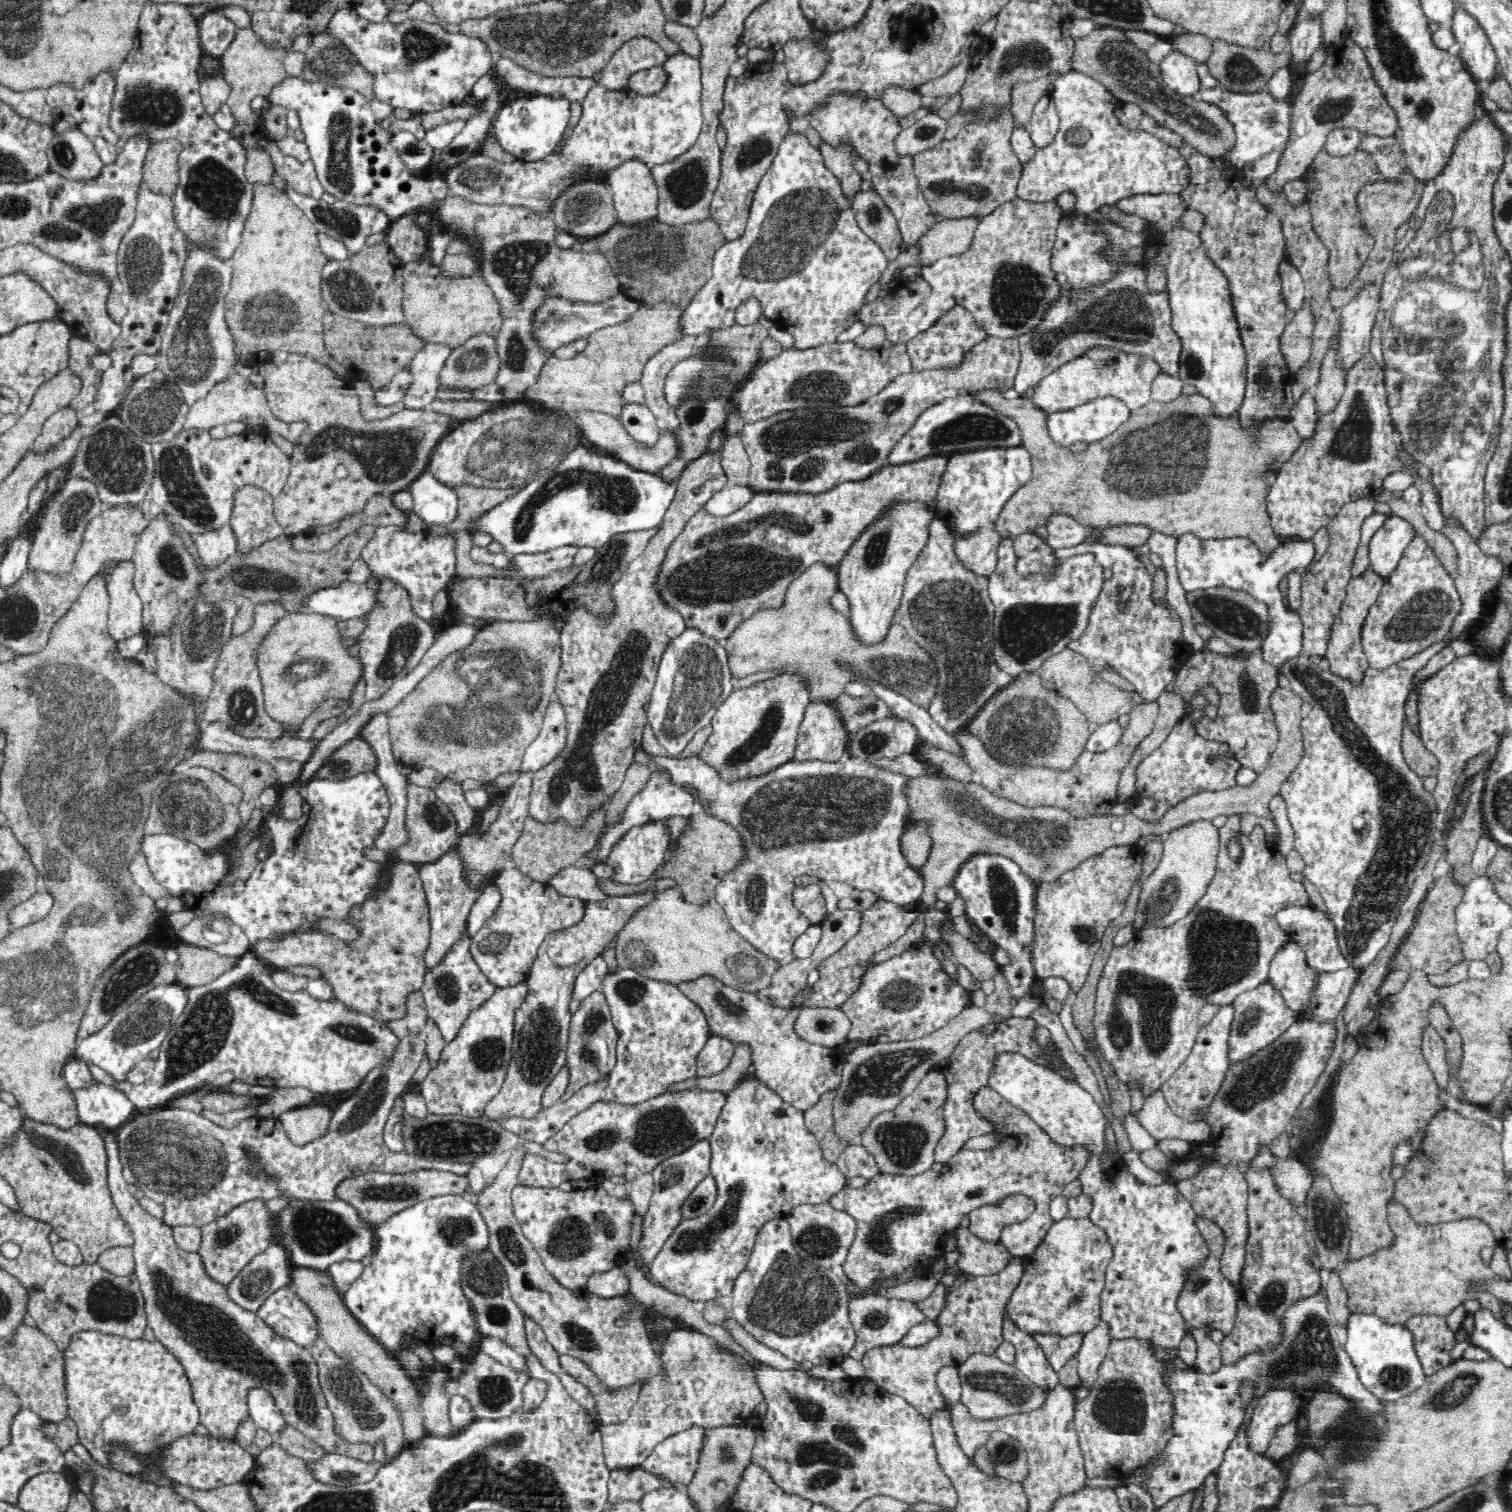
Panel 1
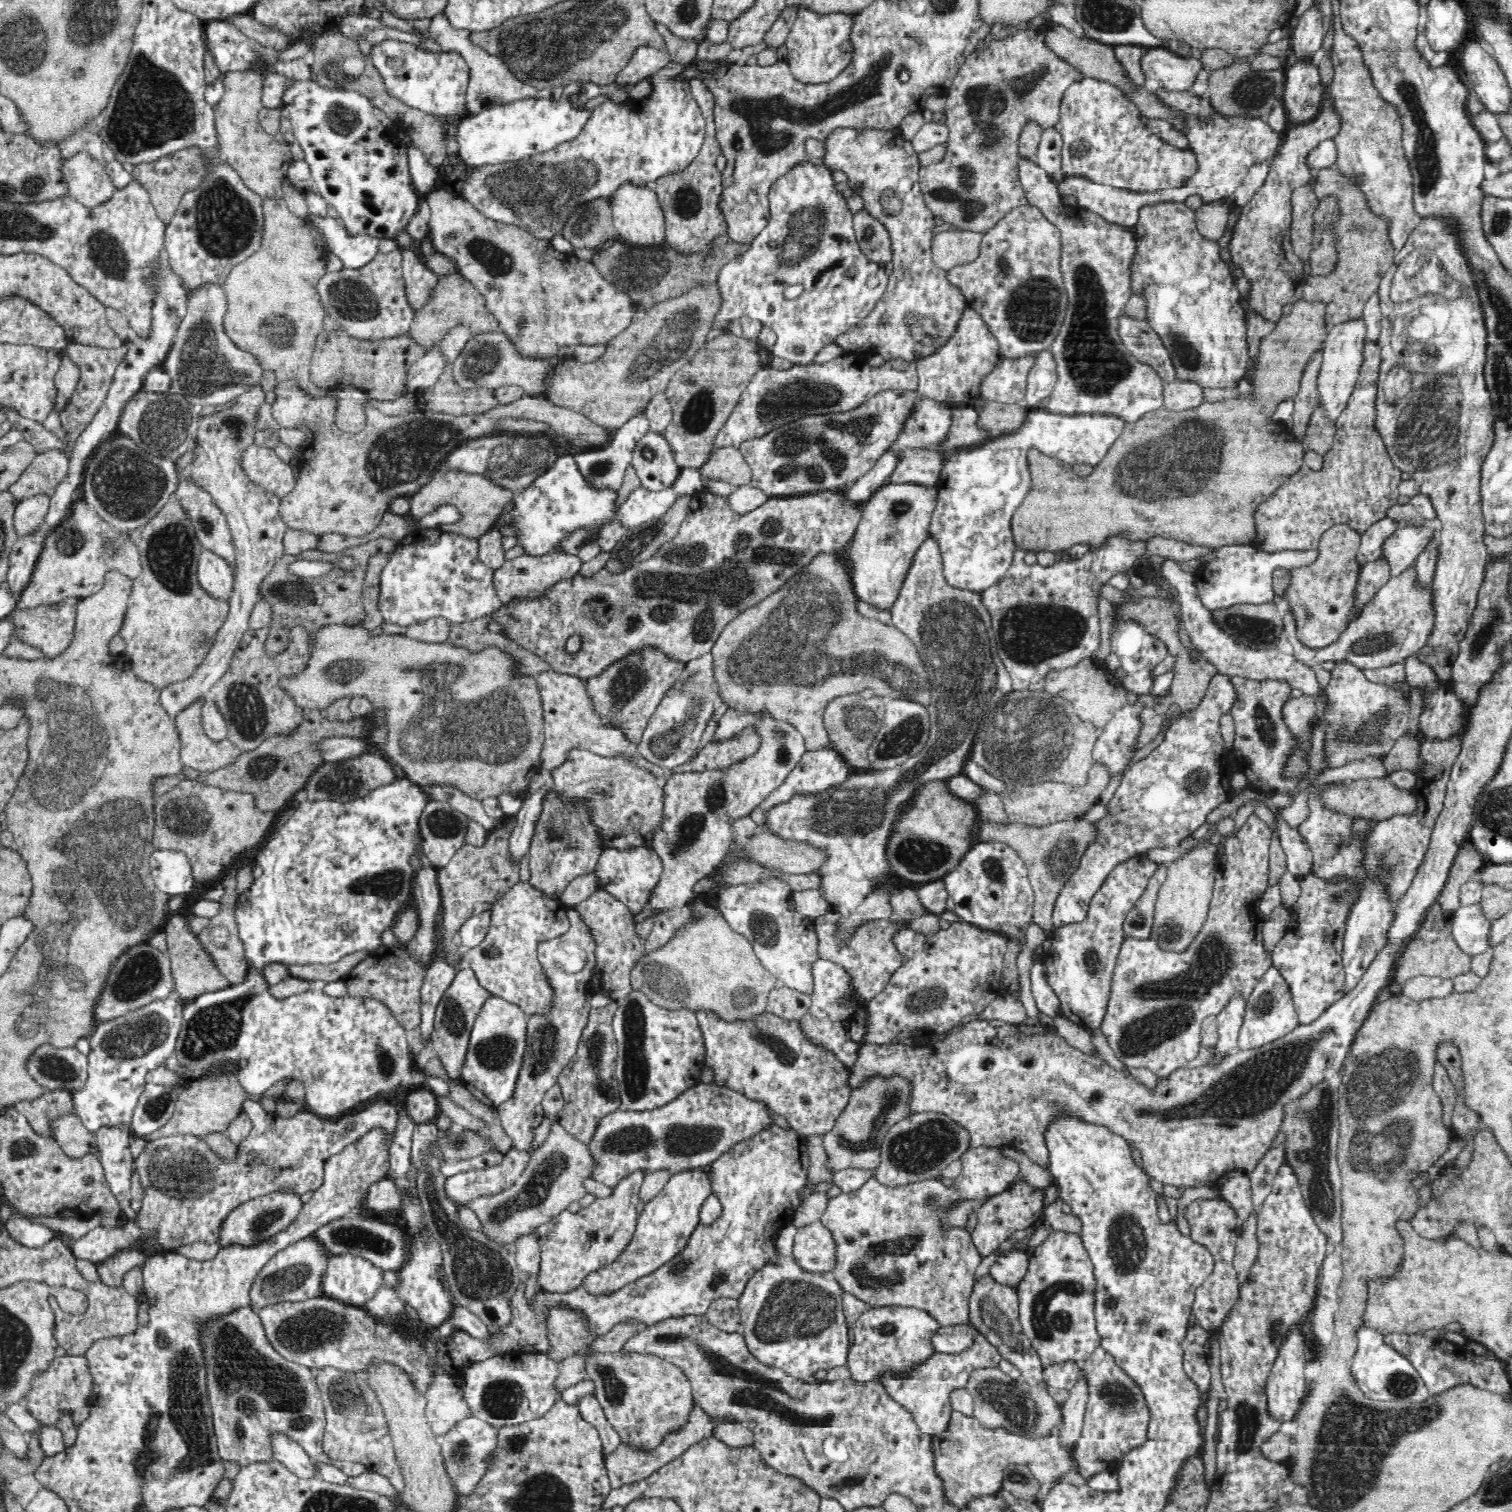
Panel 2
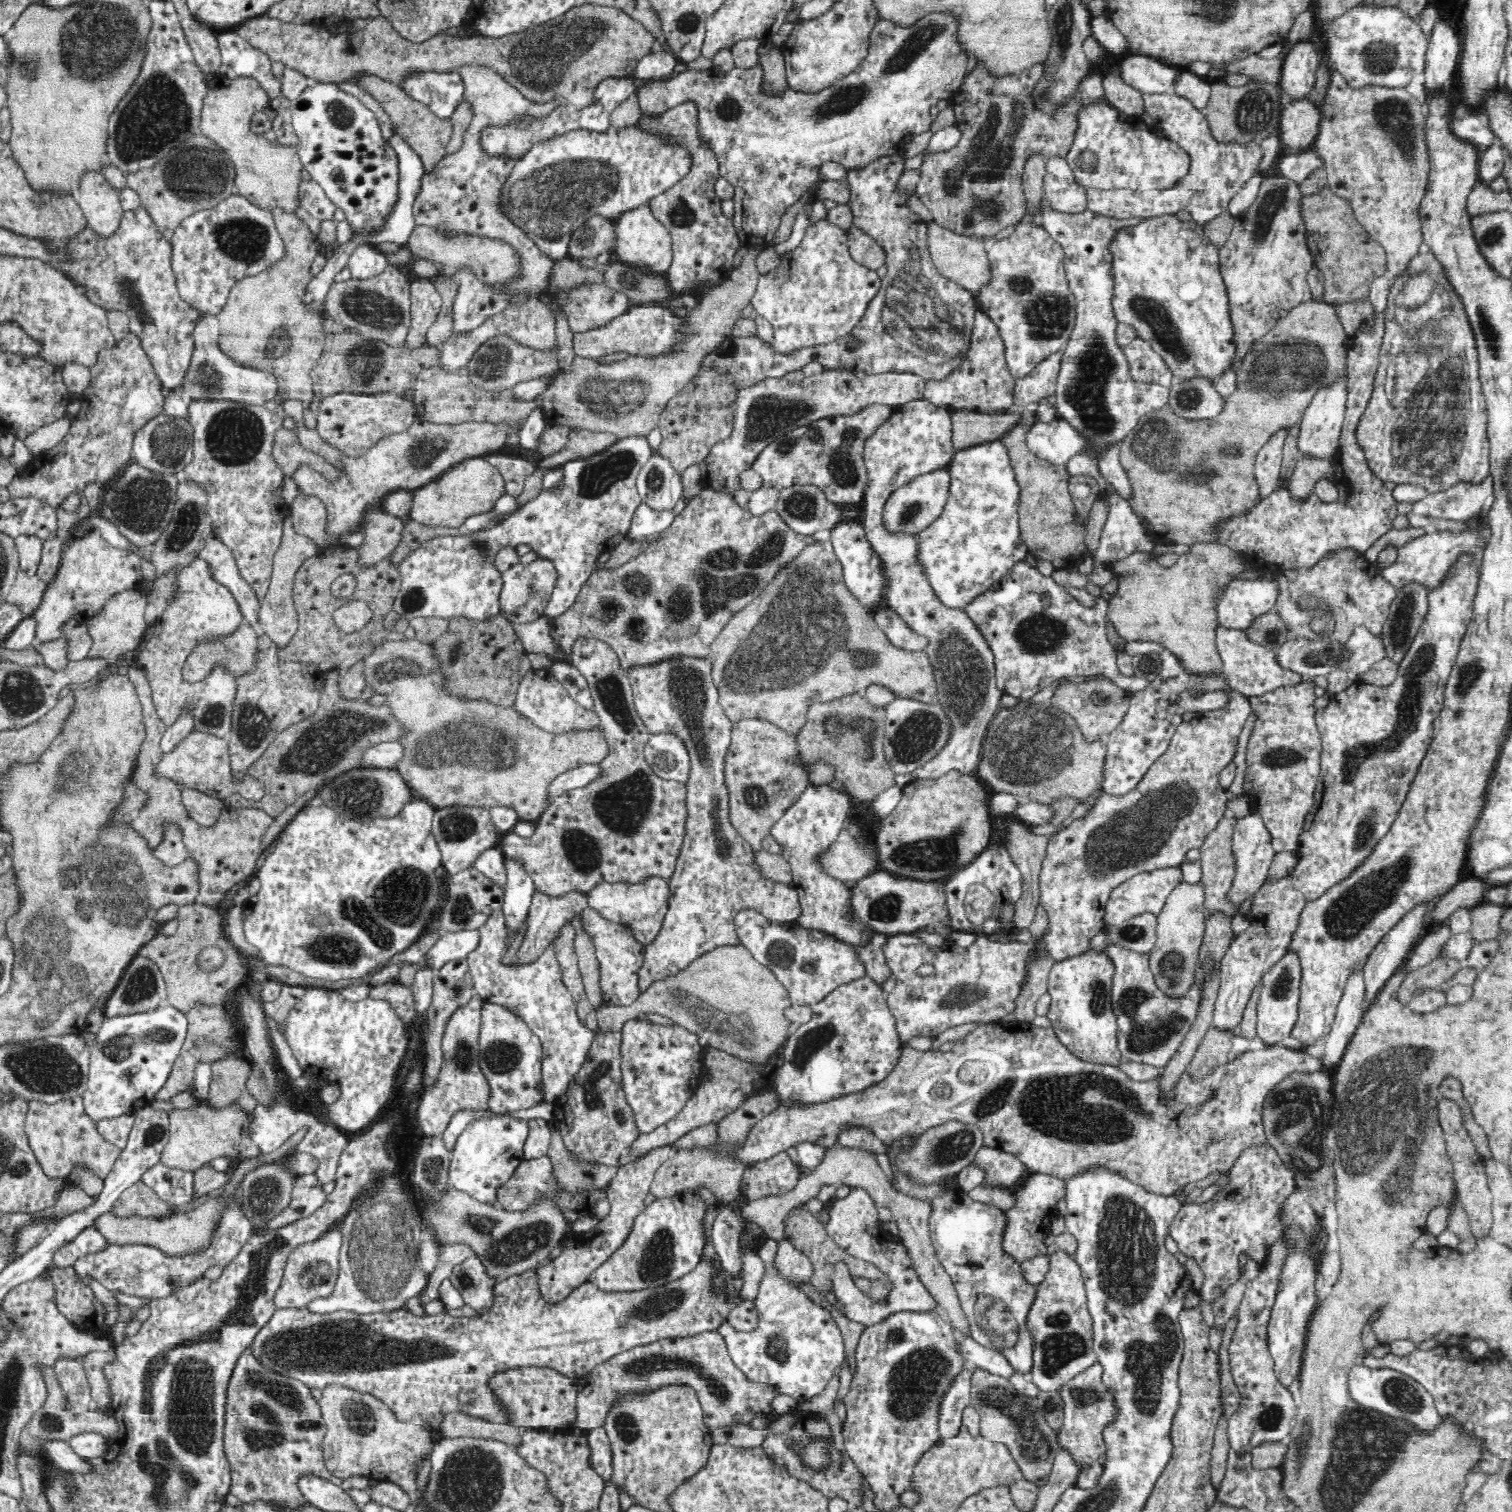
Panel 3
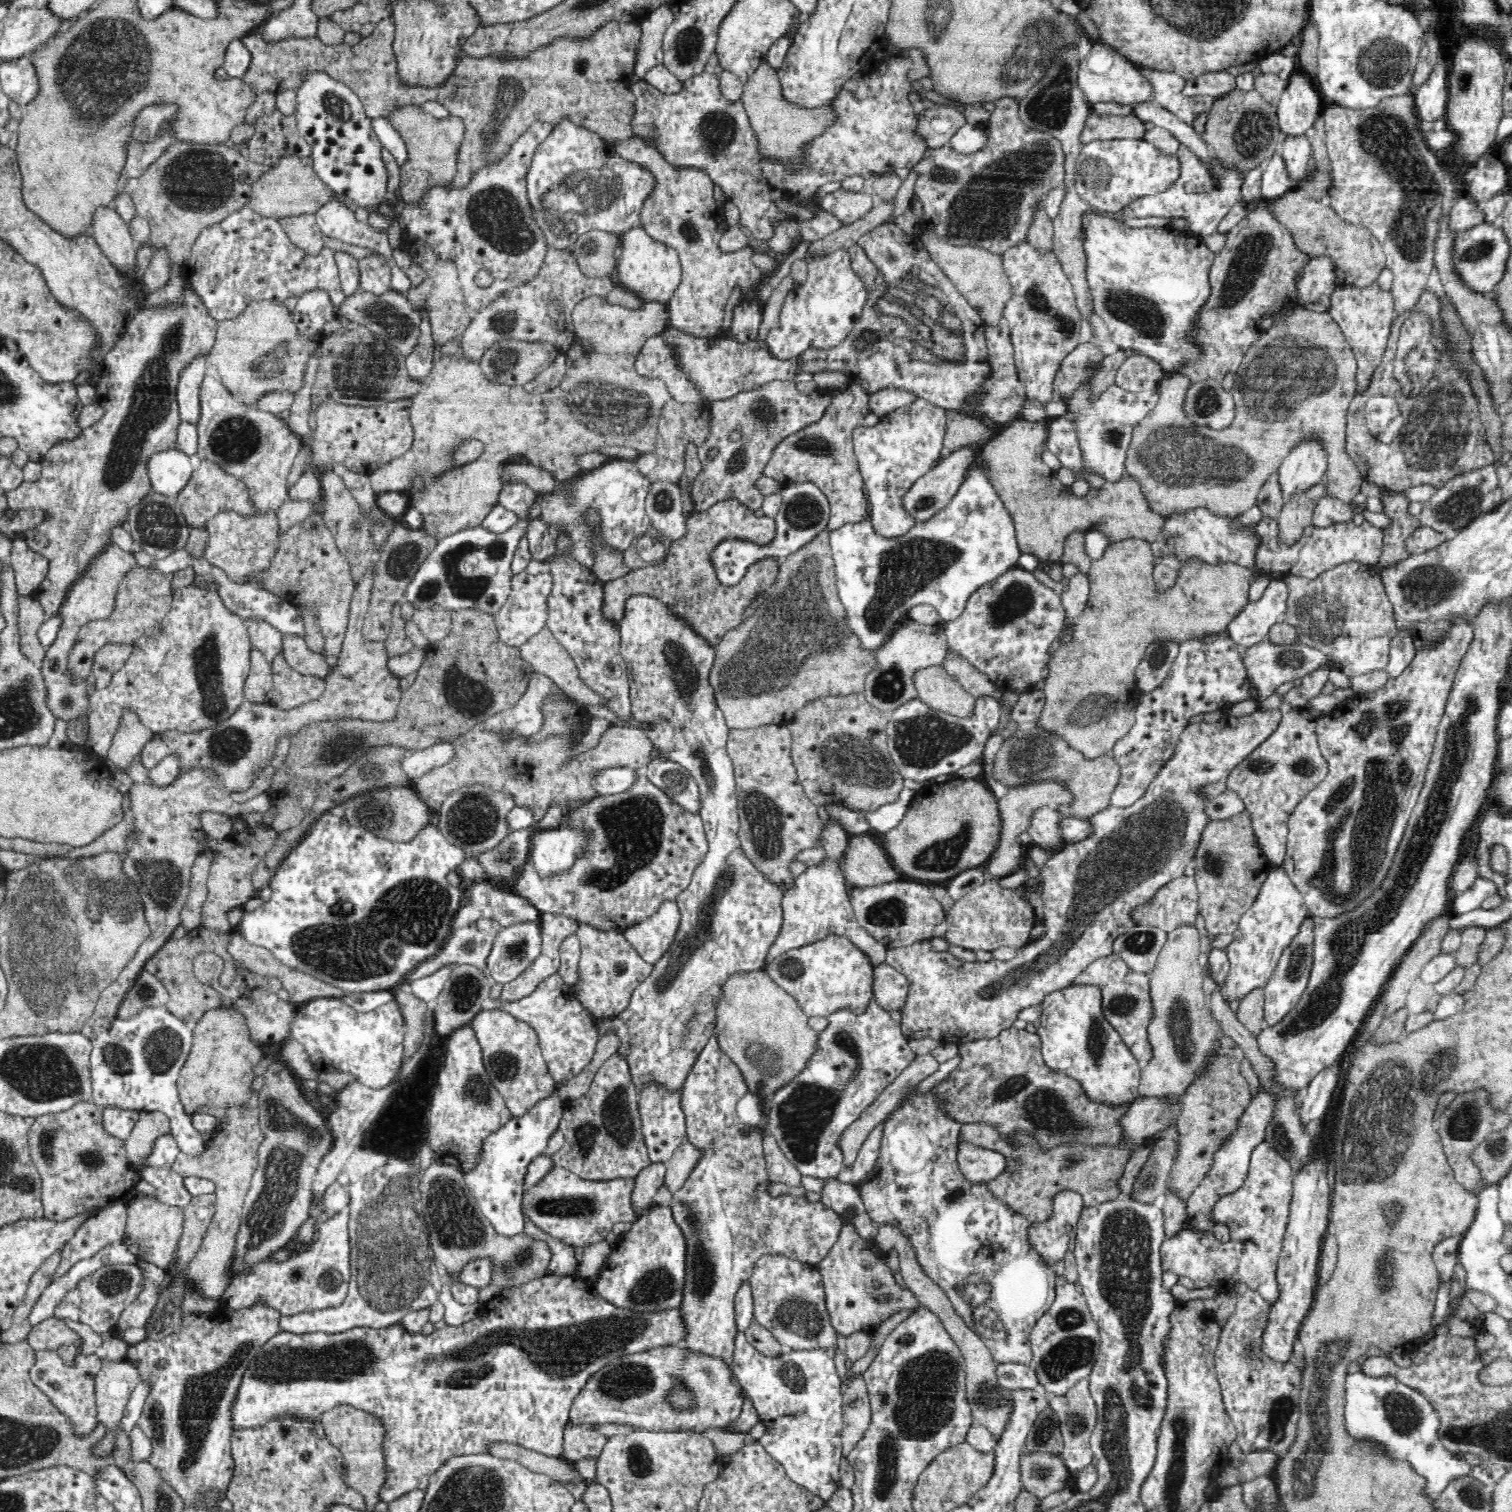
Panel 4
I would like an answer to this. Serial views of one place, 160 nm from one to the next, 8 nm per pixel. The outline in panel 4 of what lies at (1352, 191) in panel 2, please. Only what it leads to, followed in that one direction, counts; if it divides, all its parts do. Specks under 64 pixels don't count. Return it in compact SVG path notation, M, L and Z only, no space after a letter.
M1290 190L1281 197L1274 199L1273 216L1285 224L1302 252L1309 254L1310 257L1320 255L1330 257L1330 262L1334 263L1334 273L1336 273L1339 287L1366 288L1372 286L1374 282L1377 282L1376 279L1380 271L1386 267L1382 245L1374 238L1374 235L1367 228L1346 222L1337 215L1337 212L1334 212L1334 209L1325 199L1312 199L1301 194L1298 190Z

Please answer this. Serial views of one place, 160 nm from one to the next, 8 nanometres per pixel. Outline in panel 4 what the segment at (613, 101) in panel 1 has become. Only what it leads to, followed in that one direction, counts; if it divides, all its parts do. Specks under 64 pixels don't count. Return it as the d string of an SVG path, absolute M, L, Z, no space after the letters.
M562 119L552 132L537 146L528 168L528 200L534 208L534 222L542 229L546 244L555 249L569 249L578 236L590 230L601 230L620 235L639 225L642 205L649 192L657 186L656 176L636 160L626 160L613 147L608 147L597 132L570 119Z

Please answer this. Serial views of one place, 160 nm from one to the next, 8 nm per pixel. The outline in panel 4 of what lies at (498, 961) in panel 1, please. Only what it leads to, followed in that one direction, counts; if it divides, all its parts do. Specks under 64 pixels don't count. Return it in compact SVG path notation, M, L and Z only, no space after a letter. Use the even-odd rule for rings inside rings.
M492 919L476 920L462 928L457 928L456 932L449 934L446 937L446 942L442 944L442 948L440 948L434 956L430 956L430 958L426 958L424 962L420 962L410 974L406 974L406 978L402 978L394 988L390 988L391 992L393 992L394 989L397 990L398 987L402 990L404 984L409 984L411 980L433 975L442 967L448 967L451 965L459 965L463 967L472 966L476 969L480 968L484 972L487 972L487 958L491 953L495 936L498 934L500 928L502 928L502 926ZM551 973L527 996L519 997L518 1000L505 1000L500 996L497 1001L491 1001L490 1005L494 1004L528 1023L536 1031L541 1054L555 1083L568 1082L592 1060L599 1038L596 1020L581 1005L573 987L566 984L559 973Z

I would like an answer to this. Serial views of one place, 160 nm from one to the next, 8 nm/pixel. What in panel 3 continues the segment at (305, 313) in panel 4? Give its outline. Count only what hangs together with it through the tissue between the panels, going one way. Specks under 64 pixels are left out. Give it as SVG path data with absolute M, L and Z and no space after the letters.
M316 82L309 85L298 98L291 101L291 121L298 137L297 151L306 172L310 174L312 181L316 181L323 188L326 198L344 212L351 228L358 233L358 237L353 241L339 244L338 250L334 250L334 254L327 258L323 269L310 279L309 287L306 288L306 302L312 303L314 313L324 314L323 305L334 283L334 276L347 265L351 252L364 243L363 233L370 228L379 228L380 231L385 226L384 220L392 215L394 204L398 200L398 157L393 146L382 137L374 113L358 98L340 90L335 83Z

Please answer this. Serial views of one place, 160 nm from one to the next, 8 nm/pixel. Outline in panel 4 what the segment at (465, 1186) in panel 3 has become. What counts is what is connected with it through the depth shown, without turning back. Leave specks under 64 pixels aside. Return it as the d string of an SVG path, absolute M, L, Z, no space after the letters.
M555 1083L555 1089L550 1096L539 1100L530 1112L519 1117L513 1116L502 1128L488 1134L488 1138L480 1146L484 1150L480 1150L476 1158L476 1166L468 1170L470 1174L464 1176L470 1192L474 1194L478 1206L482 1208L482 1214L502 1236L514 1236L522 1232L523 1180L529 1164L535 1162L537 1158L545 1157L548 1140L558 1130L566 1107L564 1100L558 1094L561 1085Z

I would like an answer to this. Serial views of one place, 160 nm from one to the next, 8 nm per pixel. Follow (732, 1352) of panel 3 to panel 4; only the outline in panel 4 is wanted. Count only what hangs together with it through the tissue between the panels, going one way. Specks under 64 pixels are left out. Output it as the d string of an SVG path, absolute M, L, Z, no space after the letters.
M738 1332L735 1336L735 1349L733 1352L733 1371L737 1377L740 1386L744 1388L752 1400L756 1414L758 1415L759 1421L763 1422L766 1432L759 1438L758 1442L766 1449L766 1452L770 1453L770 1456L774 1457L784 1467L785 1473L789 1476L790 1480L793 1480L796 1484L800 1484L806 1487L806 1490L814 1493L814 1496L820 1496L822 1500L828 1500L838 1487L840 1486L840 1475L838 1470L840 1470L840 1460L841 1456L841 1441L840 1433L842 1432L842 1398L843 1394L840 1392L841 1380L836 1373L836 1365L832 1362L832 1358L822 1352L822 1350L814 1350L814 1352L790 1352L778 1360L770 1360L766 1358L761 1352L758 1352L746 1339L742 1332Z

